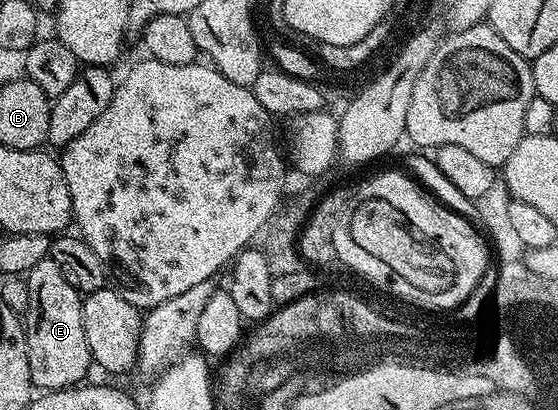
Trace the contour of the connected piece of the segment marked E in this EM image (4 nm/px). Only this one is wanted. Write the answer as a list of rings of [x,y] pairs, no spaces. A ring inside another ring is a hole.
[[[49,258],[36,262],[36,266],[25,273],[24,279],[28,286],[24,327],[31,385],[35,389],[51,392],[81,385],[92,369],[88,338],[84,338],[83,293],[75,290],[72,282],[60,274],[60,266]]]

